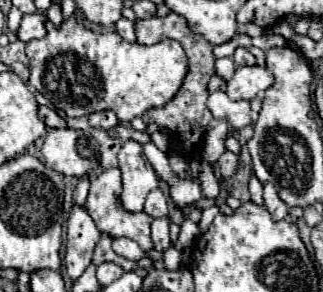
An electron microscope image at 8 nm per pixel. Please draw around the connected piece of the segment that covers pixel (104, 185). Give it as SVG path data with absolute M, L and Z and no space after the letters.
M110 168L110 170L104 170L100 176L96 176L92 182L90 182L90 194L88 194L88 200L84 204L86 212L90 214L90 218L96 222L98 230L112 236L112 238L118 238L118 236L126 236L130 240L134 240L142 250L150 250L152 248L152 240L150 240L150 216L146 216L144 212L140 214L128 214L128 212L122 212L122 206L120 206L120 192L122 192L122 180L120 180L120 170L118 168Z

